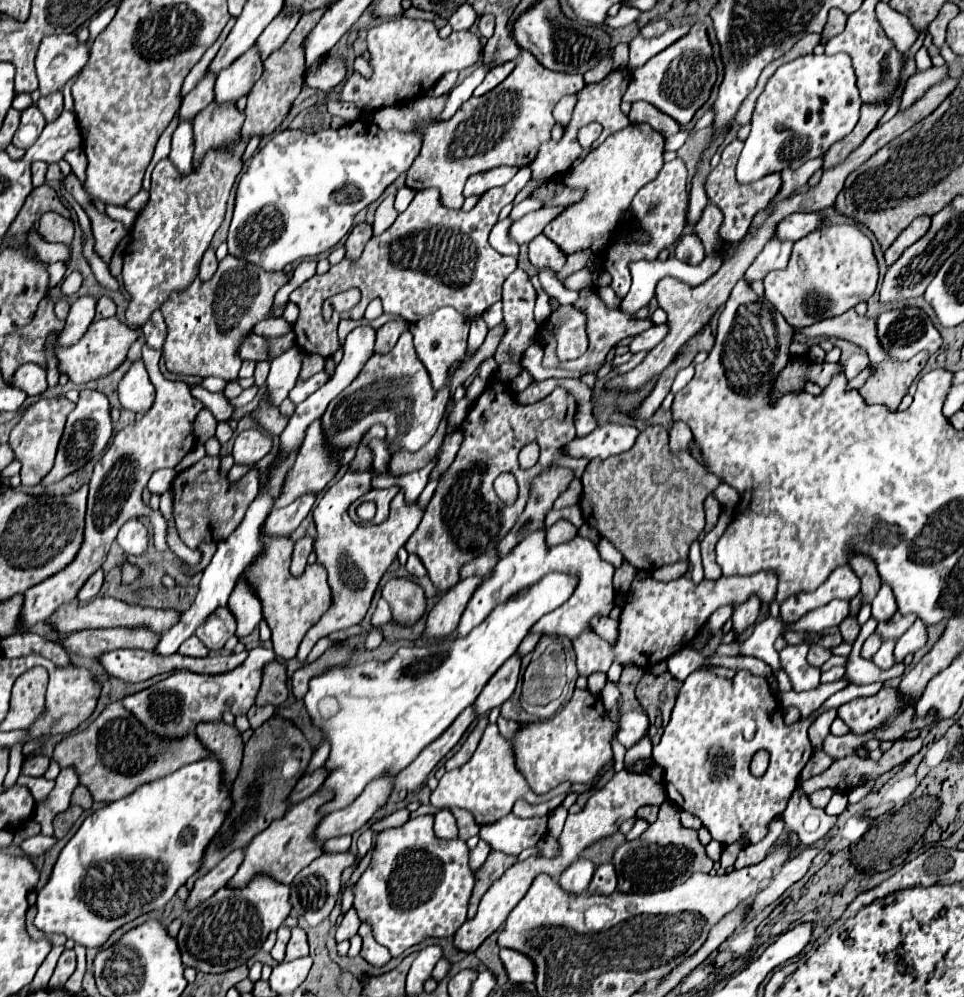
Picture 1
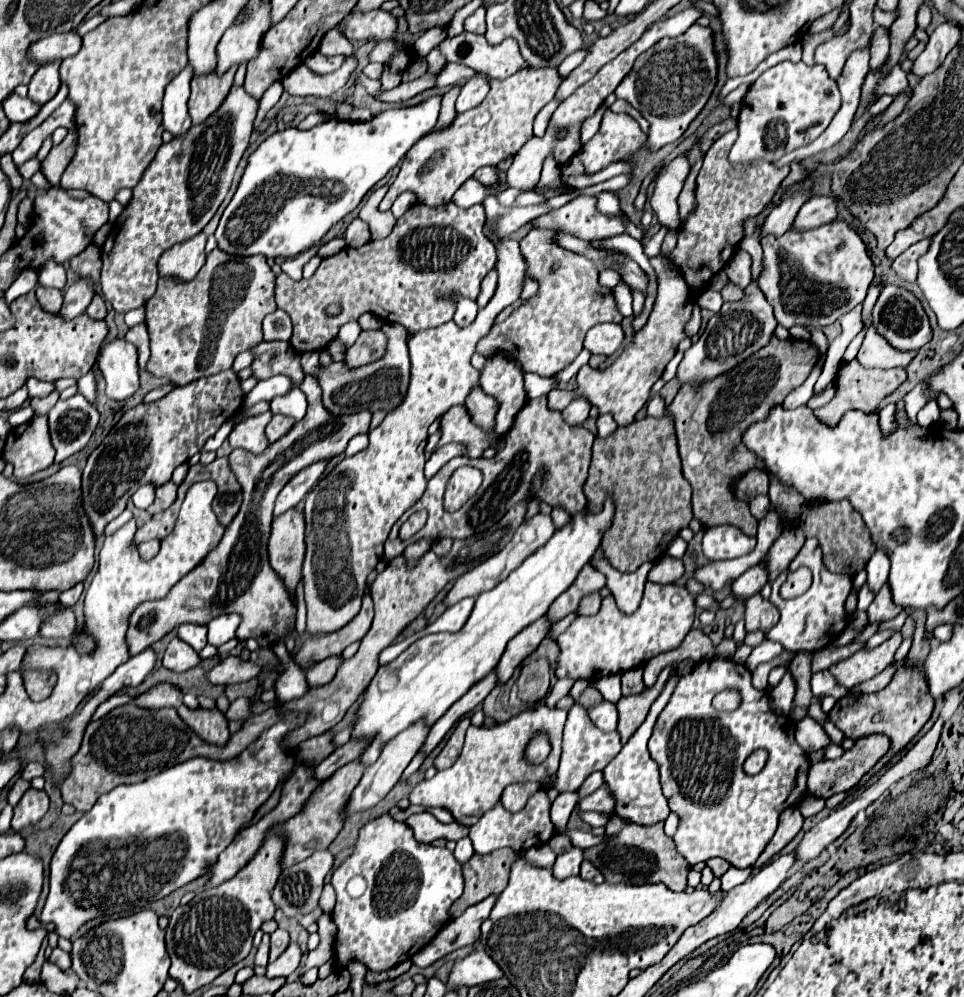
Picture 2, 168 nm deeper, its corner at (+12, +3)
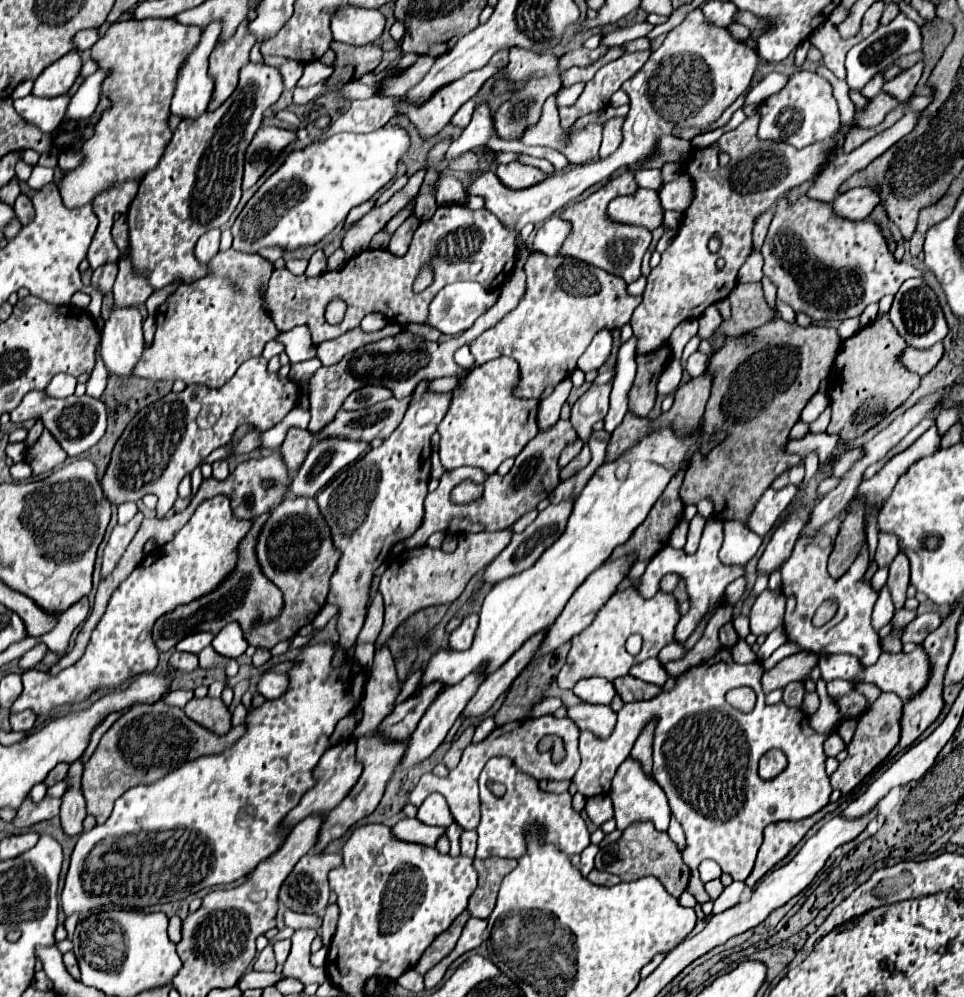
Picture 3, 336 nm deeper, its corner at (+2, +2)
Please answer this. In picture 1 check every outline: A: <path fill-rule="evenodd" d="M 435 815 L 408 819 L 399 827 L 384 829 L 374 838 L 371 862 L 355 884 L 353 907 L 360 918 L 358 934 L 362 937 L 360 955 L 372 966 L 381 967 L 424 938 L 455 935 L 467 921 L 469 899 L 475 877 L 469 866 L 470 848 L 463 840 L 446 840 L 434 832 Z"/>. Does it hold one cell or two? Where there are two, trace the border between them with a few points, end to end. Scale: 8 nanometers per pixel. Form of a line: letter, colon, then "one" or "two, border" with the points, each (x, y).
A: two, border (361, 921), (365, 920), (371, 926), (373, 937), (389, 951), (392, 957)

